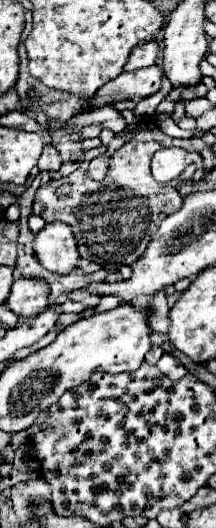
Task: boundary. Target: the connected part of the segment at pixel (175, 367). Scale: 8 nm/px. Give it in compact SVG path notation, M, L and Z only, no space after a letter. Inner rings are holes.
M164 354L164 356L158 360L158 368L160 368L162 374L166 374L166 376L172 378L172 380L180 380L180 378L184 378L184 376L188 374L188 370L186 370L186 368L180 364L180 360L174 358L172 354Z

